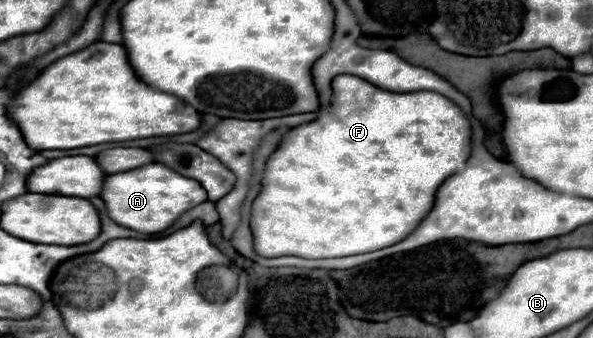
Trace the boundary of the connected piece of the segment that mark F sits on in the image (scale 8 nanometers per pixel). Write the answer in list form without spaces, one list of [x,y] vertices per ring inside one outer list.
[[[337,75],[331,83],[331,89],[333,89],[333,97],[331,97],[329,109],[323,111],[315,121],[289,129],[287,135],[283,137],[281,145],[277,147],[277,151],[271,153],[271,157],[265,163],[261,191],[259,191],[257,199],[253,201],[251,223],[249,223],[249,227],[253,231],[253,239],[255,239],[255,251],[261,257],[281,257],[281,255],[295,255],[295,257],[303,257],[303,259],[347,257],[347,255],[369,253],[369,251],[377,251],[377,249],[395,245],[401,239],[405,239],[421,223],[421,219],[433,207],[437,187],[449,175],[453,175],[467,161],[467,157],[471,153],[471,125],[469,125],[467,117],[461,113],[461,109],[453,101],[445,99],[439,93],[433,93],[433,91],[391,93],[391,91],[377,89],[375,85],[371,85],[365,79],[355,77],[355,75]]]

